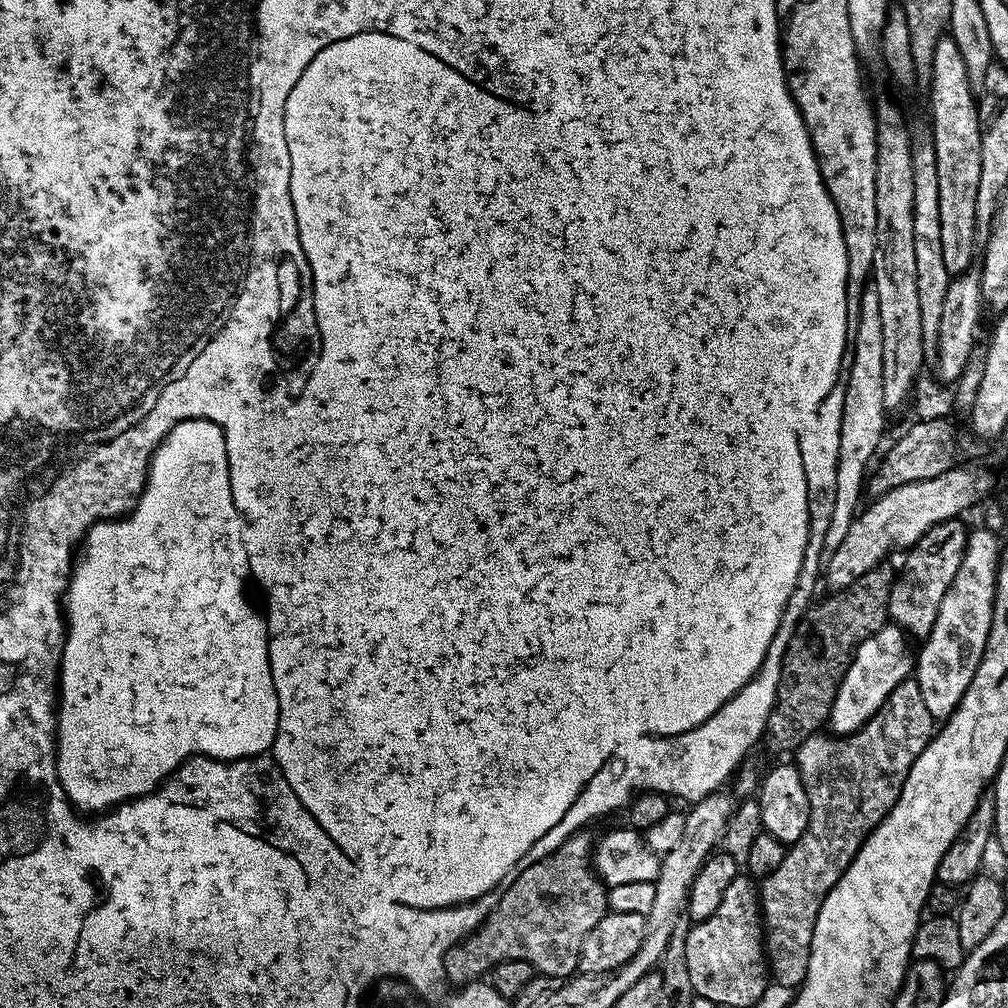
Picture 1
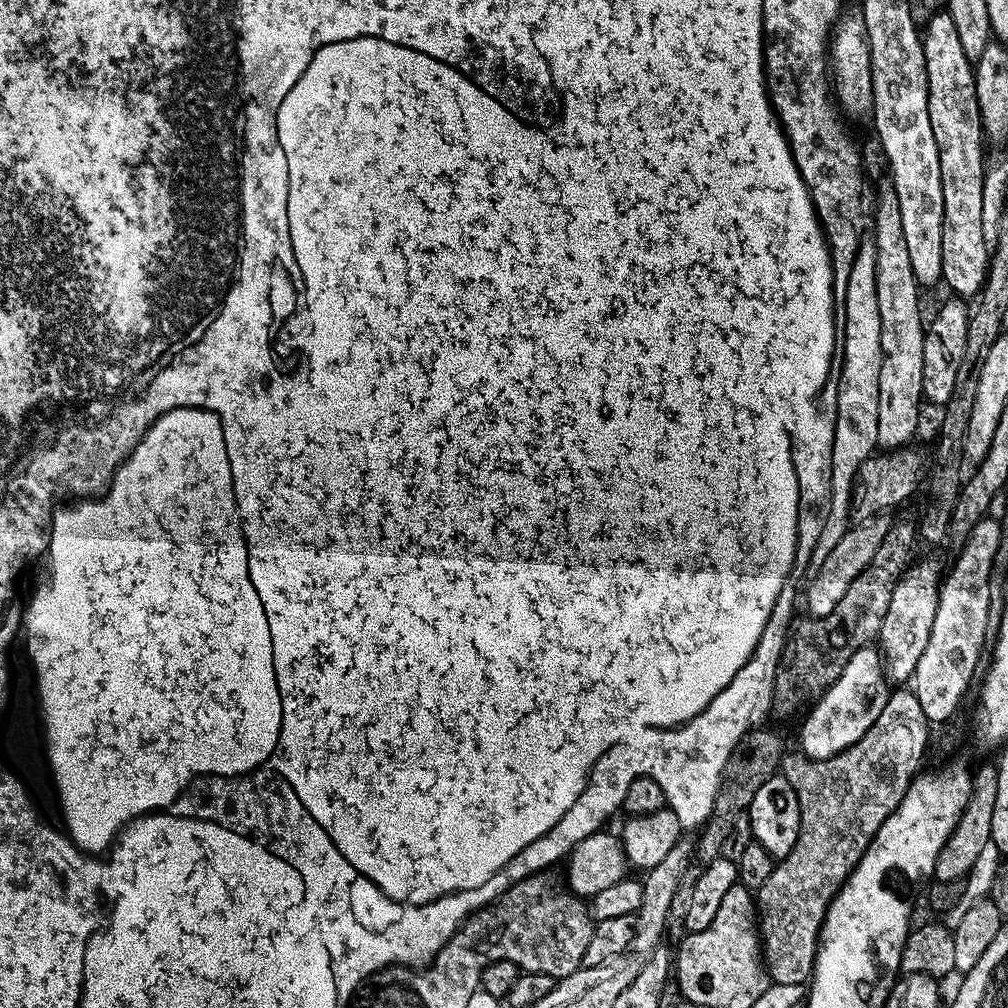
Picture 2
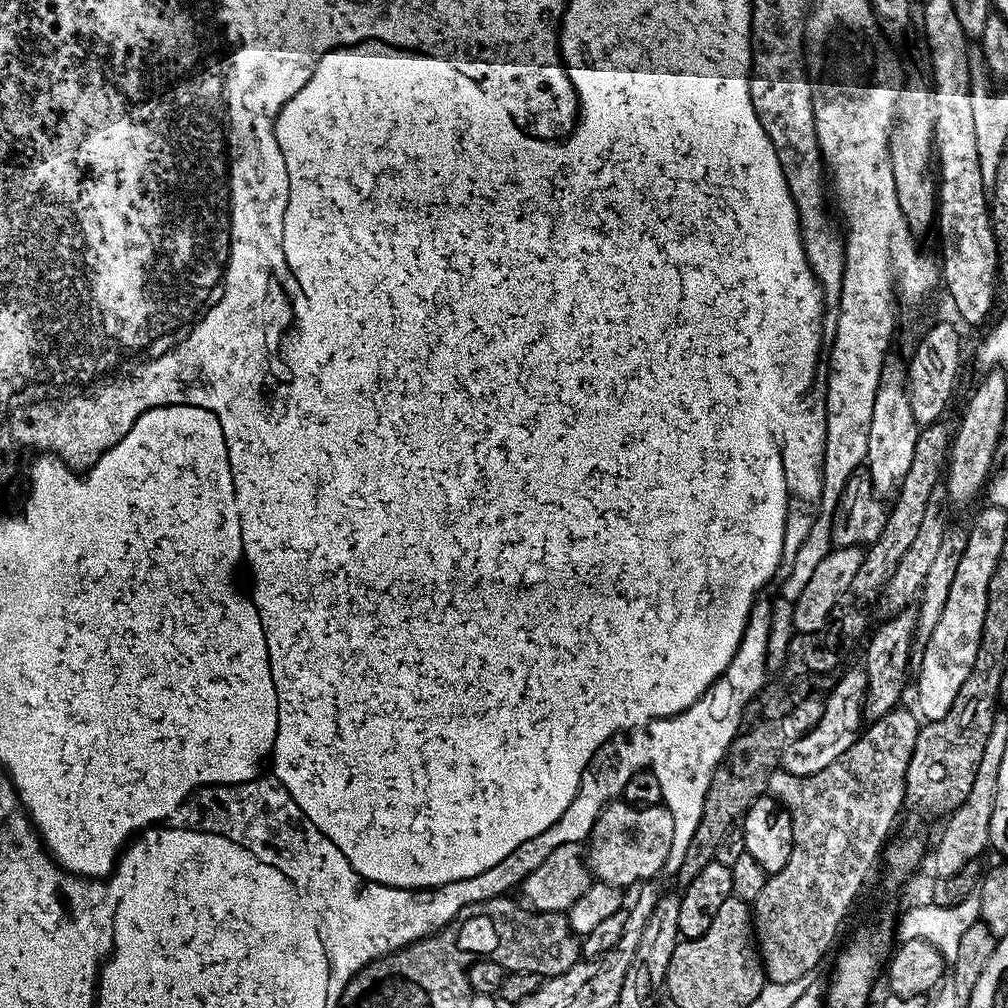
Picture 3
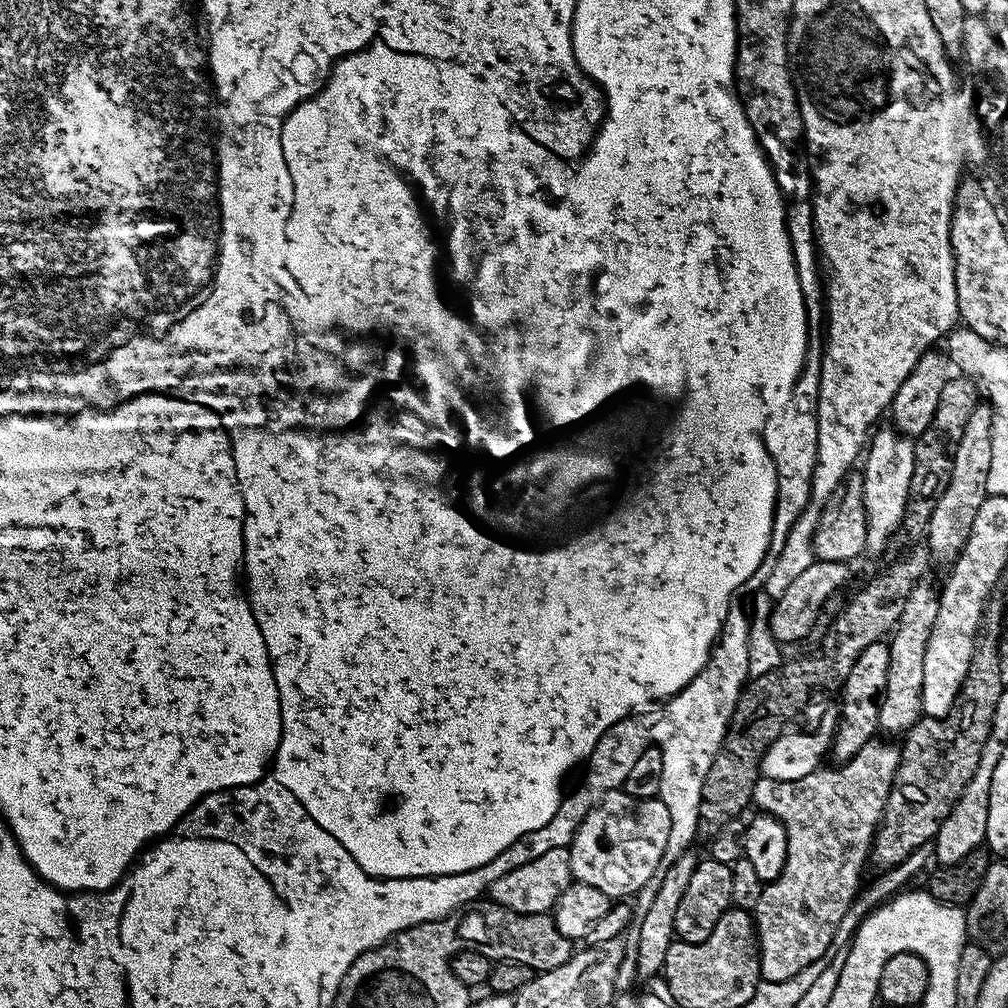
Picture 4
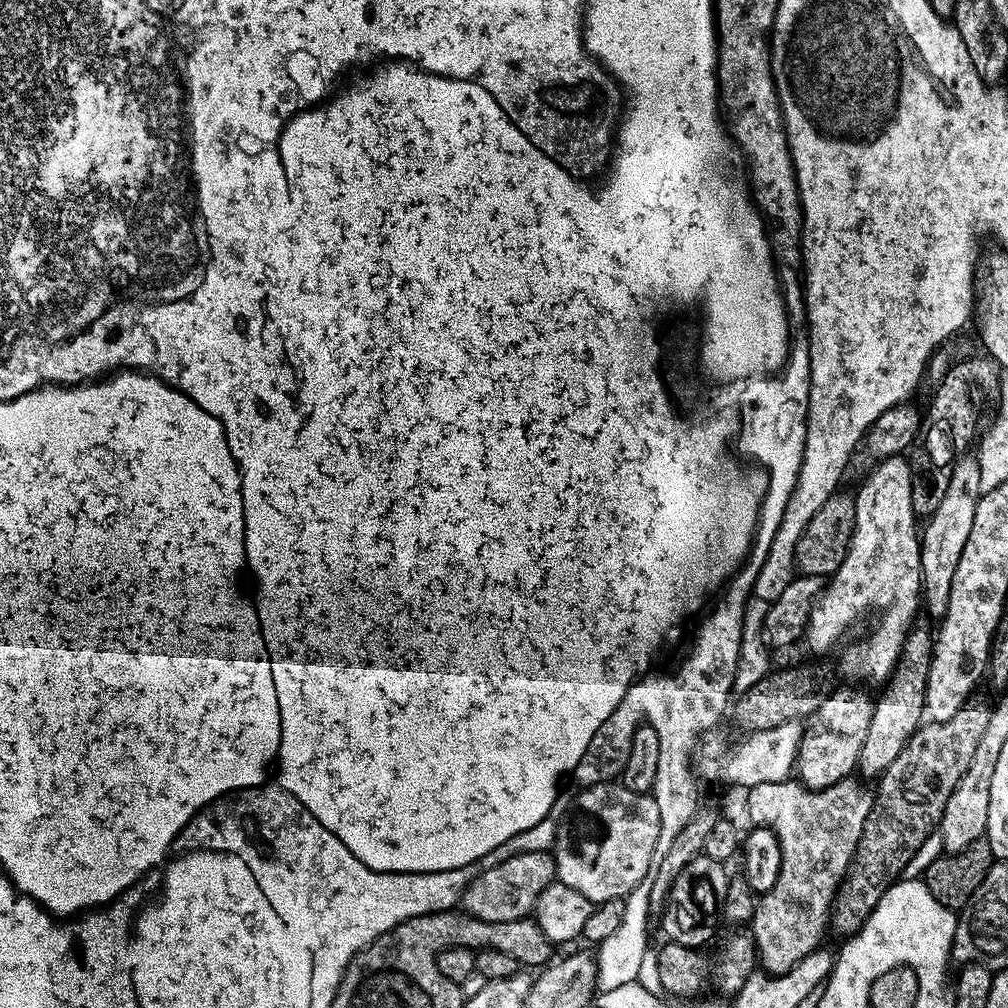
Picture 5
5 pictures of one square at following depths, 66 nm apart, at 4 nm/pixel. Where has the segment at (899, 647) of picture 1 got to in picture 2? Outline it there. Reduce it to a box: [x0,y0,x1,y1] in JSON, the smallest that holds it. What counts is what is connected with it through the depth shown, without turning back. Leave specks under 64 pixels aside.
[800,645,890,760]

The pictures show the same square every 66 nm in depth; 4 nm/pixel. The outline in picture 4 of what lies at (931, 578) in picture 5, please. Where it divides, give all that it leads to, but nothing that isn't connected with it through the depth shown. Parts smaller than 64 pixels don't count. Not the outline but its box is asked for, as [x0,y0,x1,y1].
[926,402,992,566]

